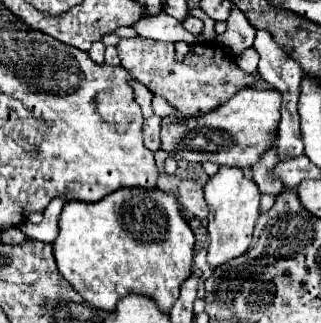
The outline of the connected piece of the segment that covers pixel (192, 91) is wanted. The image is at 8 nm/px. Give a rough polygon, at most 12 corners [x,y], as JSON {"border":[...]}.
{"border":[[120,39],[118,57],[182,117],[256,83],[220,47],[174,61],[174,43]]}

